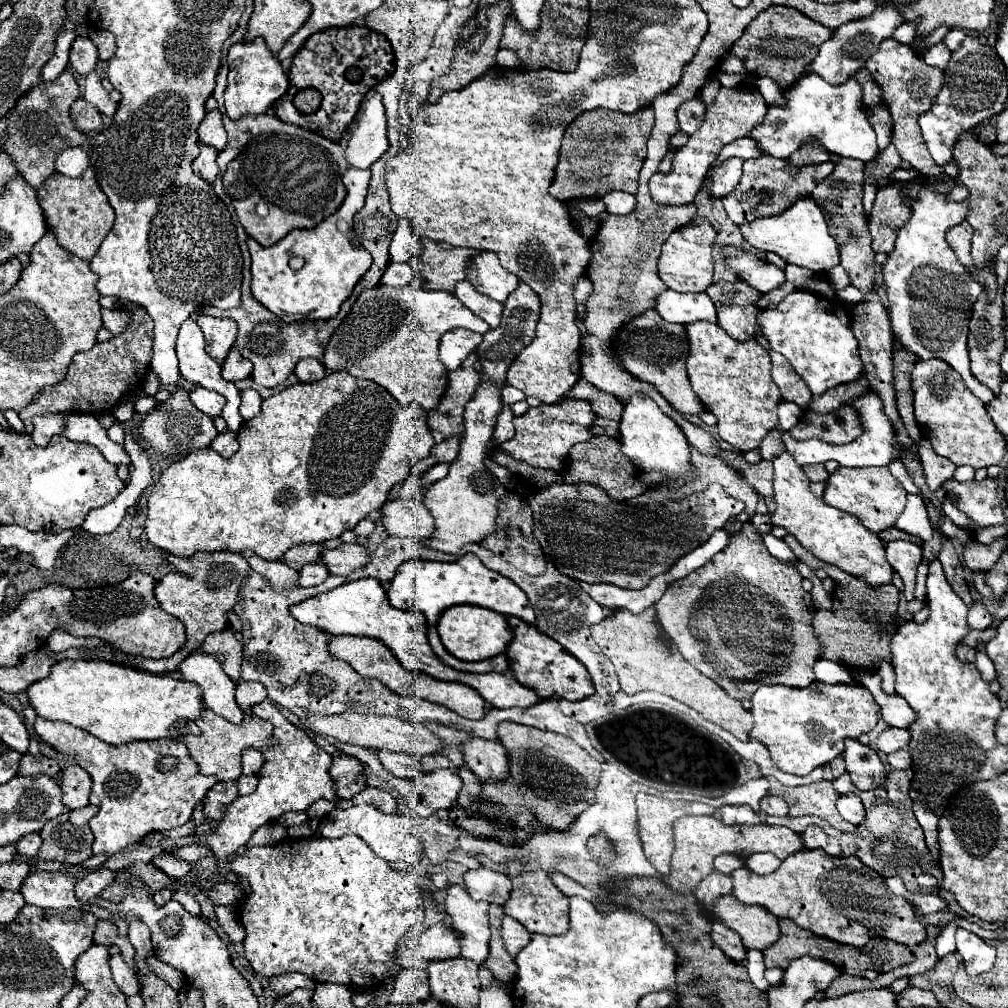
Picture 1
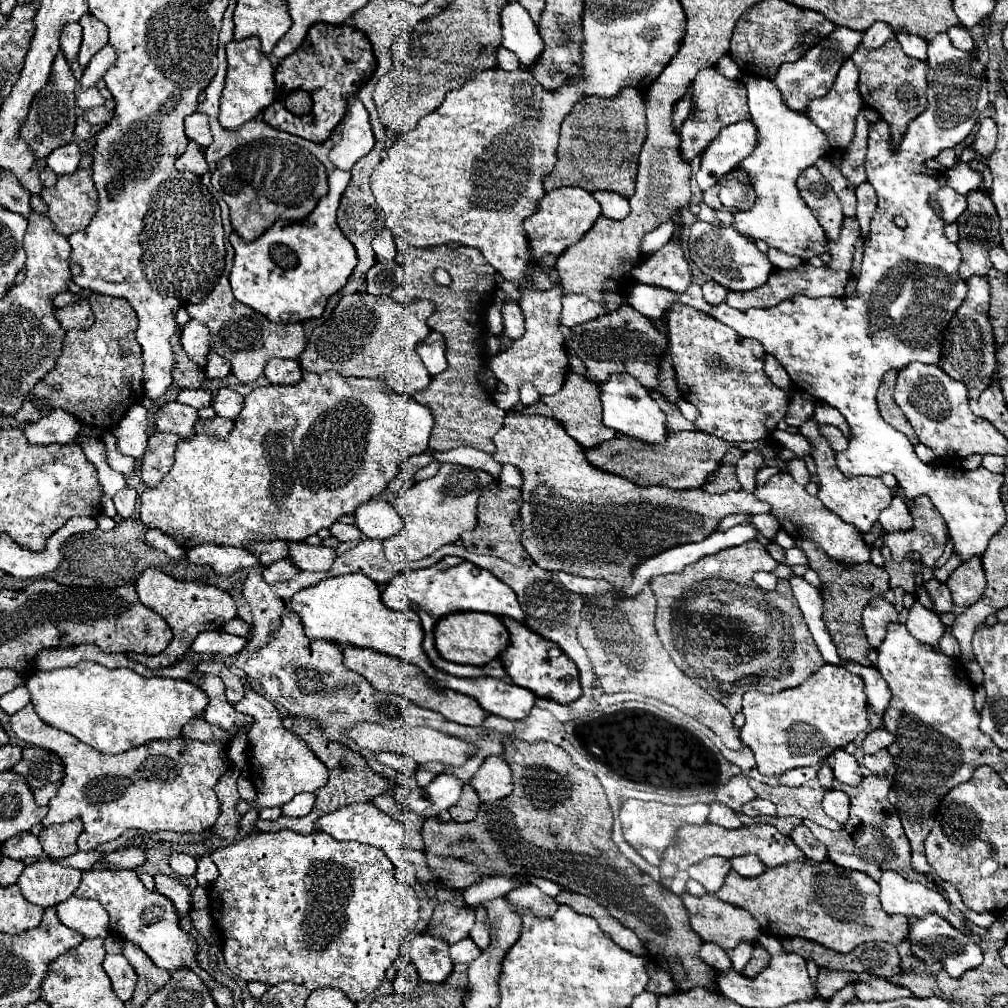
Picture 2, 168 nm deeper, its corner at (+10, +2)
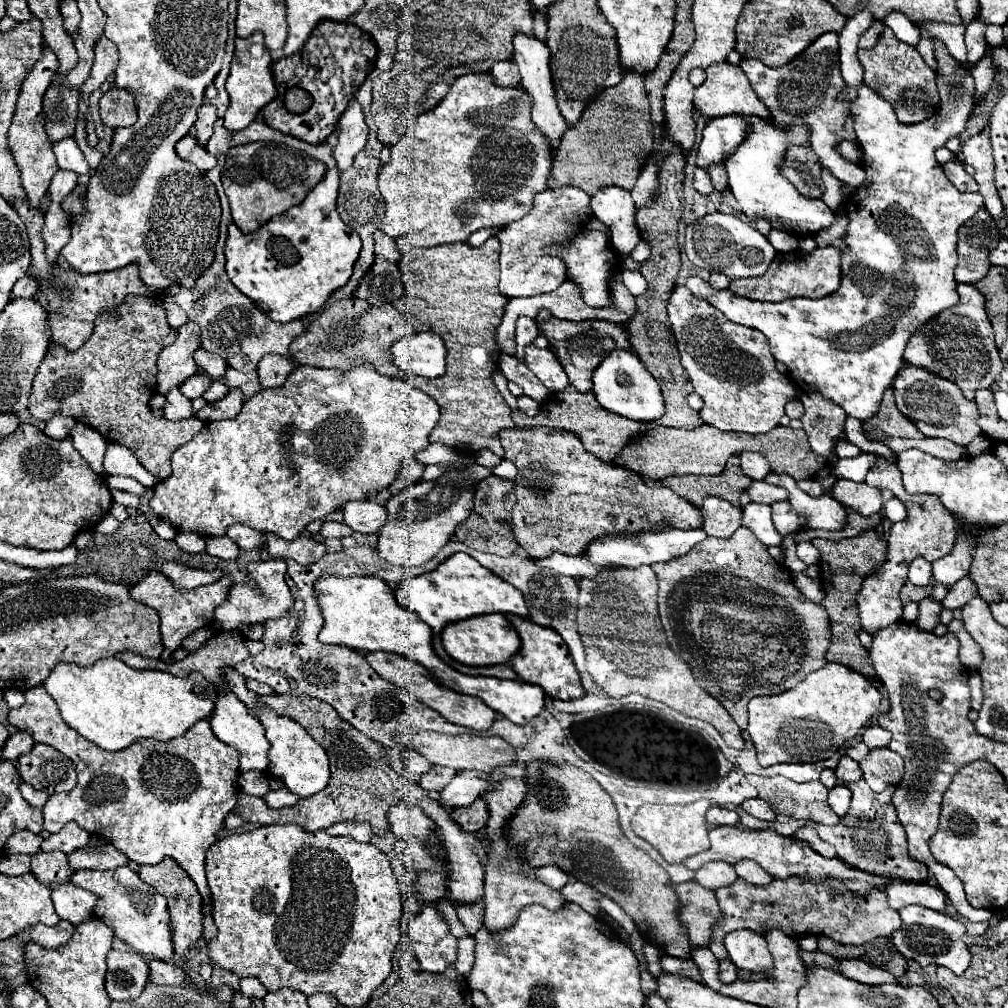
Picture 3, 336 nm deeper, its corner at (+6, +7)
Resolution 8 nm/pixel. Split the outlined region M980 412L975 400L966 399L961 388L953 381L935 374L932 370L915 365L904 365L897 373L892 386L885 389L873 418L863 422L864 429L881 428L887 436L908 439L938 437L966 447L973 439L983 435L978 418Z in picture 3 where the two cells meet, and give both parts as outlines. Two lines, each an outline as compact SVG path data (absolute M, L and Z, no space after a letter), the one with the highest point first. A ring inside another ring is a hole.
M906 364L897 373L892 389L899 411L916 425L924 437L941 437L966 447L973 439L983 435L983 430L978 425L980 412L975 400L966 399L961 388L940 374L920 366Z
M892 386L885 389L878 409L878 413L873 418L863 422L864 429L871 427L881 428L887 436L902 437L908 439L923 439L924 435L917 429L910 419L907 419L899 411L894 398Z

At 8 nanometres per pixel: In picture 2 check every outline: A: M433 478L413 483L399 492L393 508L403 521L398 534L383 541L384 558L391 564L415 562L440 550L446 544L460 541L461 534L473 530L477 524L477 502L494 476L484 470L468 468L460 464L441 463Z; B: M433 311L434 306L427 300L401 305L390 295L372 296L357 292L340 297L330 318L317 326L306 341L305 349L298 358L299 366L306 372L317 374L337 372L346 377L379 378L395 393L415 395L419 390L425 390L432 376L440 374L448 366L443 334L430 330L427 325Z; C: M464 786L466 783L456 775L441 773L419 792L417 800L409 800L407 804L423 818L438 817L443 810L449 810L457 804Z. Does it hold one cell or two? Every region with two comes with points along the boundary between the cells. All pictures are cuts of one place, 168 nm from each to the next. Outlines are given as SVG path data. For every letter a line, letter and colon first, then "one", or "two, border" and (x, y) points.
A: one
B: two, border (431, 330), (416, 347), (416, 353), (431, 377)
C: one

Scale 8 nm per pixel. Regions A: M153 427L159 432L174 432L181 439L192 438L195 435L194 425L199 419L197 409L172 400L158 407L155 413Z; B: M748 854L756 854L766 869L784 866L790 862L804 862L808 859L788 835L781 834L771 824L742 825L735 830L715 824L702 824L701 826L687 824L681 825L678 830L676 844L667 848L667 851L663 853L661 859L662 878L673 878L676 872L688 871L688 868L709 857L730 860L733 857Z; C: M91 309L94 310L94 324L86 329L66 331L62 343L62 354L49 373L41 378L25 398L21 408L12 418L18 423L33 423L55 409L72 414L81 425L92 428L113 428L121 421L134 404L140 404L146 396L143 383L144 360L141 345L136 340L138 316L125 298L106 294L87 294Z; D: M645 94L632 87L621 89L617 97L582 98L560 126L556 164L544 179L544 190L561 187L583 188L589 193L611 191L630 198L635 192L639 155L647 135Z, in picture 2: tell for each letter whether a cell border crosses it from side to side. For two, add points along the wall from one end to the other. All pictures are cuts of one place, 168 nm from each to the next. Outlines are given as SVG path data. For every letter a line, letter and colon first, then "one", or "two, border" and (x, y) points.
A: one
B: one
C: one
D: one

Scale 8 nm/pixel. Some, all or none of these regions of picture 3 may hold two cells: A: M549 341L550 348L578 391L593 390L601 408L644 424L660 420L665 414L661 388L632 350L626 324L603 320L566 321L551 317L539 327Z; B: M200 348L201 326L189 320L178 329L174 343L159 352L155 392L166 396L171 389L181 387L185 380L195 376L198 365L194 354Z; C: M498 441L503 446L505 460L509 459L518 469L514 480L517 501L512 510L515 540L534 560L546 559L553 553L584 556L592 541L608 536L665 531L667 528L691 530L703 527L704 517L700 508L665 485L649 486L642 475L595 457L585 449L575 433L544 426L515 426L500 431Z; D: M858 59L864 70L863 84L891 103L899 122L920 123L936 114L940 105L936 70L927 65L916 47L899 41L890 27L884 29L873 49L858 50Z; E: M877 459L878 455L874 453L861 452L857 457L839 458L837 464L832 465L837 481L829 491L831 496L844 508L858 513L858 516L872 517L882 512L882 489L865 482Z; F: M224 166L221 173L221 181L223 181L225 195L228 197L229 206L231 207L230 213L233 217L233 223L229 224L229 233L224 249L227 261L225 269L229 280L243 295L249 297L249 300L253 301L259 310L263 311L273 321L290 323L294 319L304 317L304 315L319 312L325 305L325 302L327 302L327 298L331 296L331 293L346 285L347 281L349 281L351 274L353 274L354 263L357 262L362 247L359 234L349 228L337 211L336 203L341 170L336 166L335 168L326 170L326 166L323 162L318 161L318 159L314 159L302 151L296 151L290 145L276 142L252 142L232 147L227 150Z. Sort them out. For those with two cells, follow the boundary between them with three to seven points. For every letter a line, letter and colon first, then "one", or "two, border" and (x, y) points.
A: two, border (631, 350), (613, 350), (592, 371), (592, 389)
B: one
C: one
D: one
E: two, border (837, 480), (839, 478), (847, 478), (864, 482)
F: two, border (326, 170), (322, 179), (299, 204), (272, 216), (252, 232), (243, 232), (233, 223)

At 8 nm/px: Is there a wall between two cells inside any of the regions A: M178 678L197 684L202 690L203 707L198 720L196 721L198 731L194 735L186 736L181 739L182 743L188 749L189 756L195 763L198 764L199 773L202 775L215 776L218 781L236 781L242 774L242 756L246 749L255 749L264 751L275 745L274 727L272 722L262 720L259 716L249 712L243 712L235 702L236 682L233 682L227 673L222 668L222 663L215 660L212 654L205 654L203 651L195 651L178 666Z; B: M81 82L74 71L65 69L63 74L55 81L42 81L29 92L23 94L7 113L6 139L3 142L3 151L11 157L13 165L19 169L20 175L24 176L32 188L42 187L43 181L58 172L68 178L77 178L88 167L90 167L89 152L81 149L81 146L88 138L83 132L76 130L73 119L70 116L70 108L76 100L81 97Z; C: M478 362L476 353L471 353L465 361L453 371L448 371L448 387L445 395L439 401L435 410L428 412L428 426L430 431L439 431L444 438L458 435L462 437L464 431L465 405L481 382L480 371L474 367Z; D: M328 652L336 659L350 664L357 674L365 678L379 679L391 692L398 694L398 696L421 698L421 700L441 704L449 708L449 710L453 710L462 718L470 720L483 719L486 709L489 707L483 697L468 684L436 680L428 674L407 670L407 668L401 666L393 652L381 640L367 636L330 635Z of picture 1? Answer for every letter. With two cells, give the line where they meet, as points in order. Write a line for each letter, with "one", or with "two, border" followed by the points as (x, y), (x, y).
A: two, border (206, 707), (235, 723), (241, 721), (242, 711)
B: two, border (78, 147), (71, 146), (64, 149), (55, 159), (56, 169)
C: one
D: one

